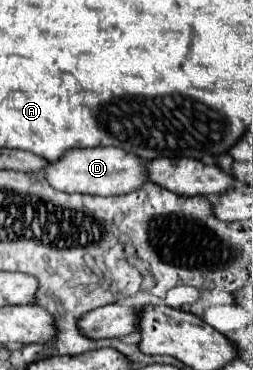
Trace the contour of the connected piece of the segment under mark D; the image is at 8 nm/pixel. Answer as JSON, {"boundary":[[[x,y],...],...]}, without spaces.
{"boundary":[[[69,148],[57,162],[49,162],[43,168],[45,180],[63,192],[79,194],[97,194],[97,196],[115,196],[127,194],[147,182],[145,162],[137,156],[123,152],[121,148]]]}

